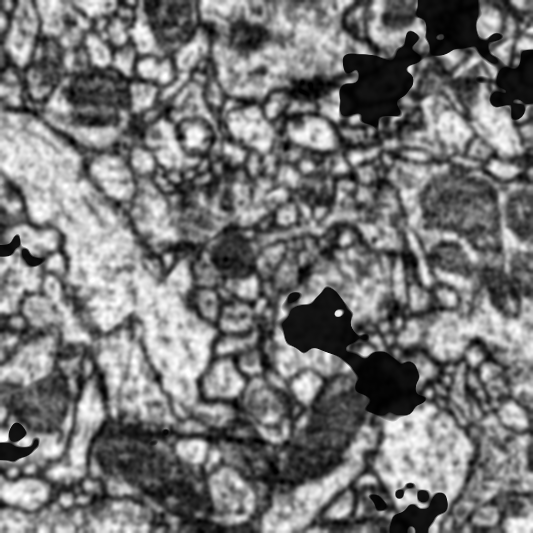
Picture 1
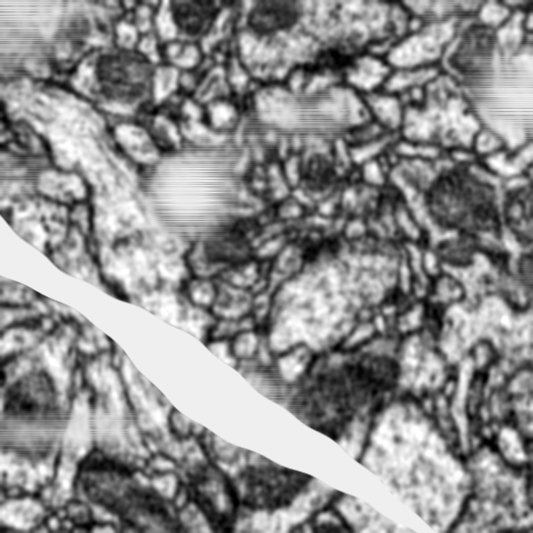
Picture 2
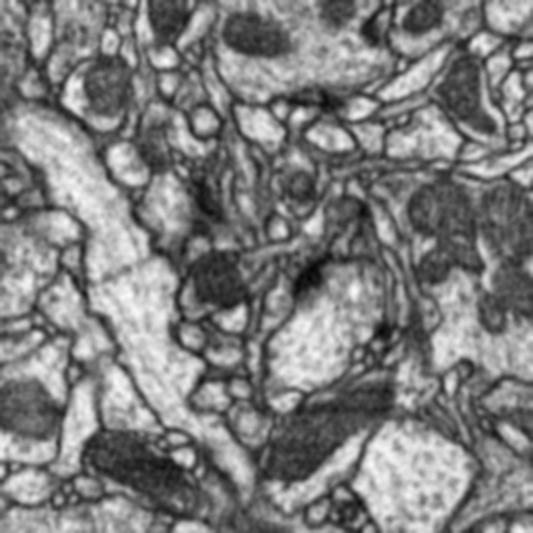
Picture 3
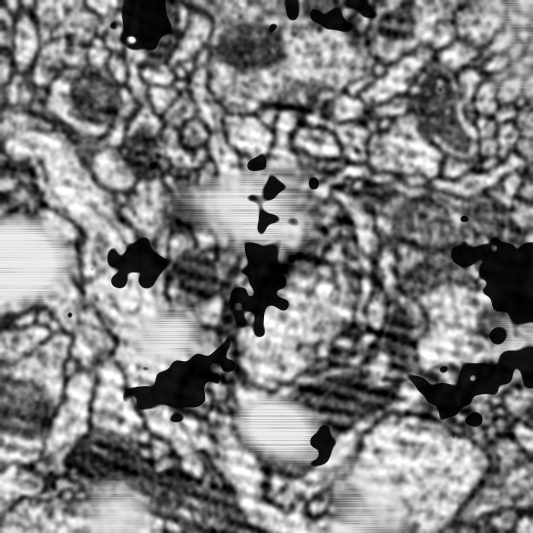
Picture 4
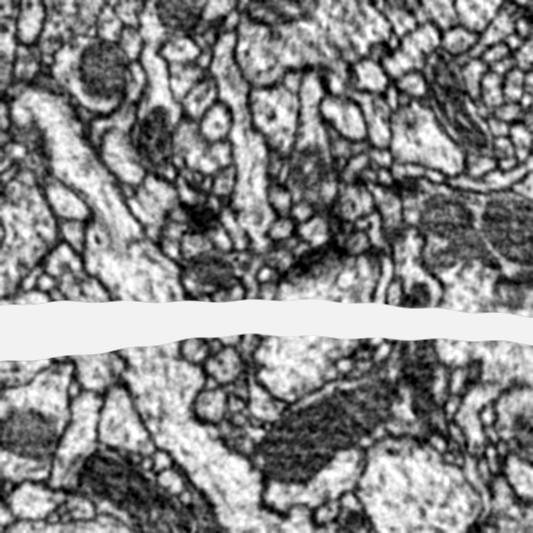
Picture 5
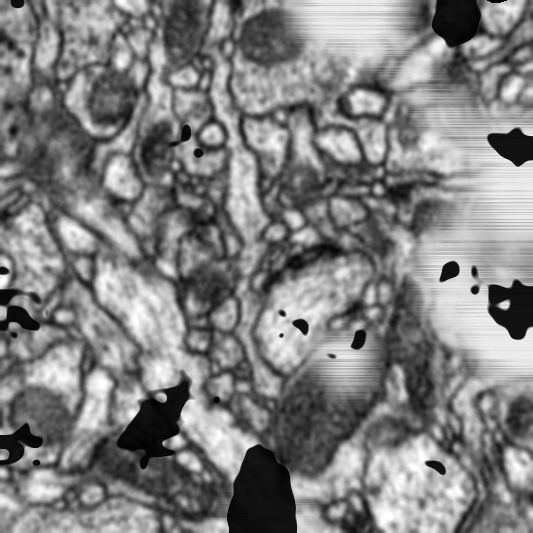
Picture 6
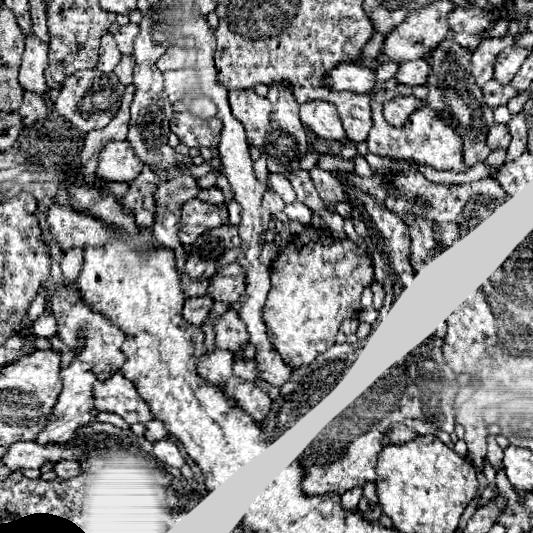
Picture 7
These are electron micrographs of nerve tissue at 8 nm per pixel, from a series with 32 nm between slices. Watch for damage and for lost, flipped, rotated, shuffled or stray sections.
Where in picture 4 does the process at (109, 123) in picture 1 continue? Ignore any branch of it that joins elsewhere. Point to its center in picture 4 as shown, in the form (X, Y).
(85, 101)

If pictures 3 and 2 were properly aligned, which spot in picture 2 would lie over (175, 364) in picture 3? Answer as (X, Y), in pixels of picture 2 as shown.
(186, 323)

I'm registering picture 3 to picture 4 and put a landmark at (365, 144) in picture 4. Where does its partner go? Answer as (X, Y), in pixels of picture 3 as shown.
(382, 139)

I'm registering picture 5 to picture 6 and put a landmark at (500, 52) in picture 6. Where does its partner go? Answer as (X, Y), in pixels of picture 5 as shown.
(477, 48)

